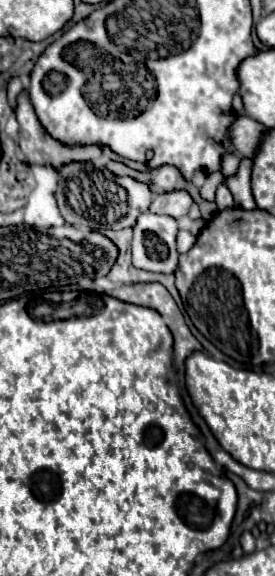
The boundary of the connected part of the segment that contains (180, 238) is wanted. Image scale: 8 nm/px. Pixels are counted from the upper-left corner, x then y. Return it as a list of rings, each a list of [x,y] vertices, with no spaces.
[[[180,230],[176,239],[177,250],[180,254],[188,252],[196,242],[196,236],[192,236],[190,230]]]

